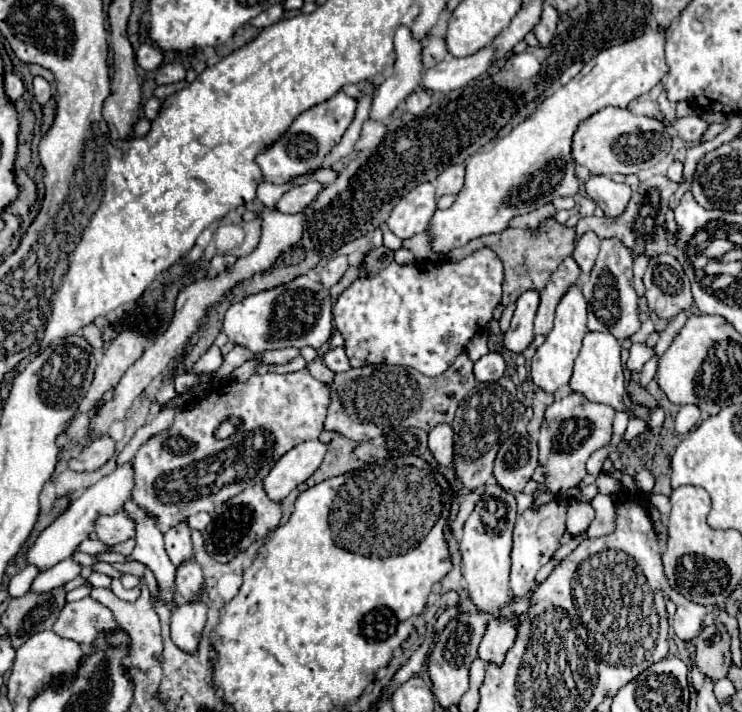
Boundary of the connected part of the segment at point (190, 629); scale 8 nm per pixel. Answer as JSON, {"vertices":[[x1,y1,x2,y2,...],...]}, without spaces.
{"vertices":[[204,600,196,604,178,604,172,612,170,636,182,652,196,654,204,624,206,624,206,602]]}

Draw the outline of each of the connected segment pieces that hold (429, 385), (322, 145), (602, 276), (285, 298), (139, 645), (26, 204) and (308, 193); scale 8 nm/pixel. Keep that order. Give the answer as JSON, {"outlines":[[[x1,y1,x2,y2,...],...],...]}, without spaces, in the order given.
{"outlines":[[[460,354,456,362,436,378,428,378,408,366,374,364,364,368,350,368,348,372,336,374,334,382,330,384,332,402,324,428,336,430,350,440,364,442,410,426,428,432,436,424,450,424,460,402,476,386,472,366,474,362,466,354]],[[338,92,330,100,302,112,278,142,256,158,264,180,272,184,286,184,294,176,320,170,326,154,342,140,342,134,346,132,346,128,354,118,354,112,356,100,346,96,344,92]],[[616,238,602,240,598,260,580,290,588,302,588,330,610,332,618,340,630,338,638,332,640,320,636,310,636,292,632,288,632,252]],[[298,276,284,286,252,294,226,310,224,332,230,342,240,344,252,352,282,350,288,346,320,348,332,336,332,302,324,286,310,278]],[[144,578,142,580,142,594,140,598,130,604,130,602,124,602,120,598,116,598,112,594,112,590,108,588,92,588,92,598,98,600,100,604,108,606,112,612,114,612,114,618,118,620,120,628,128,634,128,662,144,672,152,670,154,666,160,666,162,664,162,636,160,636,160,620,158,620,158,614,156,610,152,608,150,600,148,600,148,588,144,584]],[[26,170,16,172,16,182,20,184,22,192,6,210,12,210,12,214,16,214,16,216,24,216,34,208,36,198,38,198,38,188,36,188,36,182,28,176]],[[308,182,304,186,298,186,290,192,286,192,280,202,276,204,276,208,280,212,286,212,286,214,296,214,296,212,302,212,320,192,324,190,324,186,320,182]]]}

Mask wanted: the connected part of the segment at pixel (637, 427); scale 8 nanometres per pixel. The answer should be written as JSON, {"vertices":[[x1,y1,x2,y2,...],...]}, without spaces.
{"vertices":[[628,410,628,416,630,416,630,422,628,422,628,430,626,430,626,434,624,434,624,442,626,442,626,444,632,444,632,440,644,430,644,424,642,424,640,420,634,420,632,410]]}

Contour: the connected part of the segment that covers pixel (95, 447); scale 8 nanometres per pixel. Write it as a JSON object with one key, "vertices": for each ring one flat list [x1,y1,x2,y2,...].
{"vertices":[[110,436,90,442,82,448,82,452,68,462,68,466,76,472,94,472,104,466,116,452,116,442]]}

